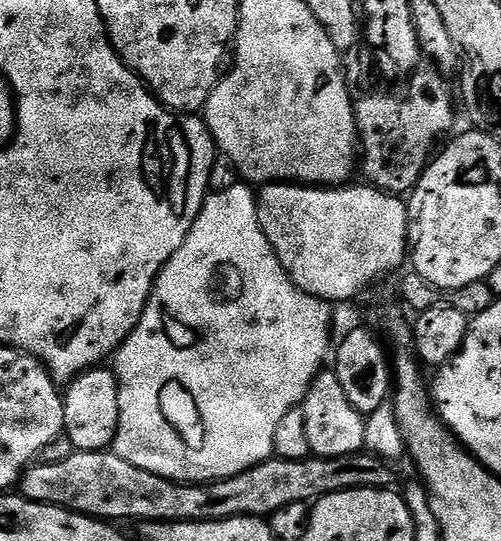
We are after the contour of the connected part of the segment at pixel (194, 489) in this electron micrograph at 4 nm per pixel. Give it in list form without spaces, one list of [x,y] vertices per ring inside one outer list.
[[[114,451],[103,453],[69,452],[65,461],[48,461],[45,465],[33,464],[25,469],[23,477],[18,482],[19,496],[27,501],[53,505],[69,509],[72,513],[81,513],[87,517],[95,517],[109,523],[124,523],[120,521],[136,521],[135,523],[151,523],[162,521],[225,521],[235,517],[271,518],[272,514],[282,511],[289,503],[303,501],[315,503],[320,498],[351,489],[383,489],[391,486],[393,466],[383,457],[377,457],[371,451],[361,451],[345,457],[311,456],[301,461],[273,456],[260,465],[250,467],[230,479],[209,481],[206,485],[190,485],[182,481],[171,481],[162,475],[154,475],[150,471],[142,471],[142,467],[134,467],[134,463],[126,463]]]

